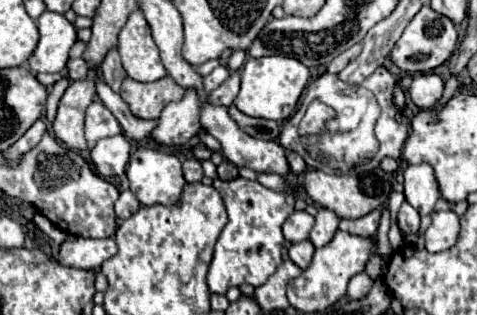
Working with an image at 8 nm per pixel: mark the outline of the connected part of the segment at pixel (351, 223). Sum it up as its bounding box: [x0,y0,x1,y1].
[340,209,380,237]

